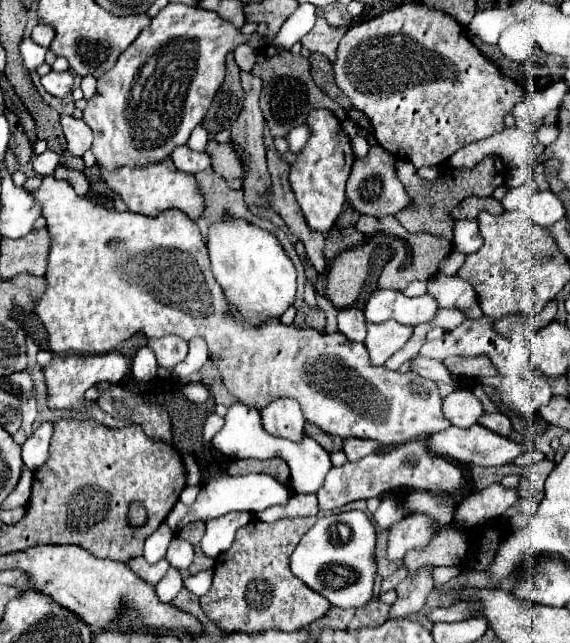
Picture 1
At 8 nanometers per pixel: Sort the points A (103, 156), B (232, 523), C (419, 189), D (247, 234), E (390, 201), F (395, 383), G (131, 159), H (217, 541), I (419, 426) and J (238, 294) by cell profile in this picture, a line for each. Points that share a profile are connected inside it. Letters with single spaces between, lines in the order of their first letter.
A G
B H
C
D J
E
F I

